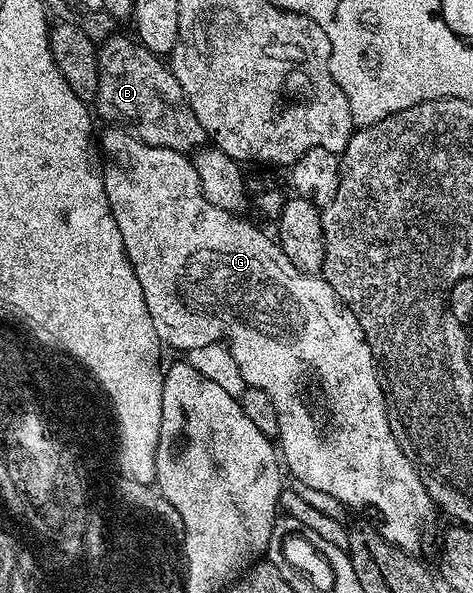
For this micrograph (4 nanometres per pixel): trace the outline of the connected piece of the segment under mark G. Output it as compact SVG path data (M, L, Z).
M107 130L101 136L101 163L103 166L103 181L105 182L105 198L109 198L109 210L117 222L117 230L121 230L121 242L125 242L125 254L137 274L137 282L141 282L141 294L145 294L145 306L149 310L149 318L153 318L153 330L157 330L157 338L160 345L171 348L180 348L180 353L185 354L202 344L217 344L225 342L228 352L231 353L233 362L237 362L237 370L241 370L241 378L248 388L260 388L269 394L269 402L273 402L273 410L277 410L277 422L279 423L278 447L281 449L281 460L287 468L296 476L299 484L309 486L313 490L321 490L325 494L333 494L333 498L343 501L348 509L356 508L364 512L364 517L370 518L375 527L391 544L412 554L418 553L419 543L423 540L423 527L427 519L433 513L433 505L413 462L405 458L401 446L397 446L397 438L393 438L393 430L389 426L387 417L387 400L383 396L383 385L377 367L377 361L357 318L345 306L345 302L329 286L322 275L313 272L302 272L285 258L278 243L271 240L255 224L242 220L242 215L234 212L220 210L213 206L209 198L199 185L197 170L190 155L158 148L140 142L136 136L123 130Z

